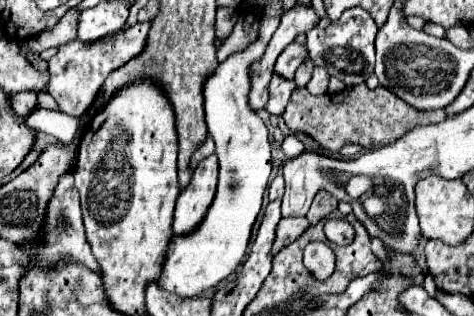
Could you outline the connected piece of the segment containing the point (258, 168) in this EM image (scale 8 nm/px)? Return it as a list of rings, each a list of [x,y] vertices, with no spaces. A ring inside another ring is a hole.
[[[263,16],[257,41],[253,41],[243,53],[235,53],[217,65],[215,73],[205,83],[205,121],[217,147],[215,153],[219,157],[219,185],[215,201],[199,229],[185,237],[173,237],[163,275],[159,279],[159,287],[165,291],[173,291],[181,297],[197,297],[229,277],[245,255],[251,227],[261,211],[263,193],[271,175],[267,127],[247,103],[249,65],[263,57],[263,51],[279,24],[280,18]]]

